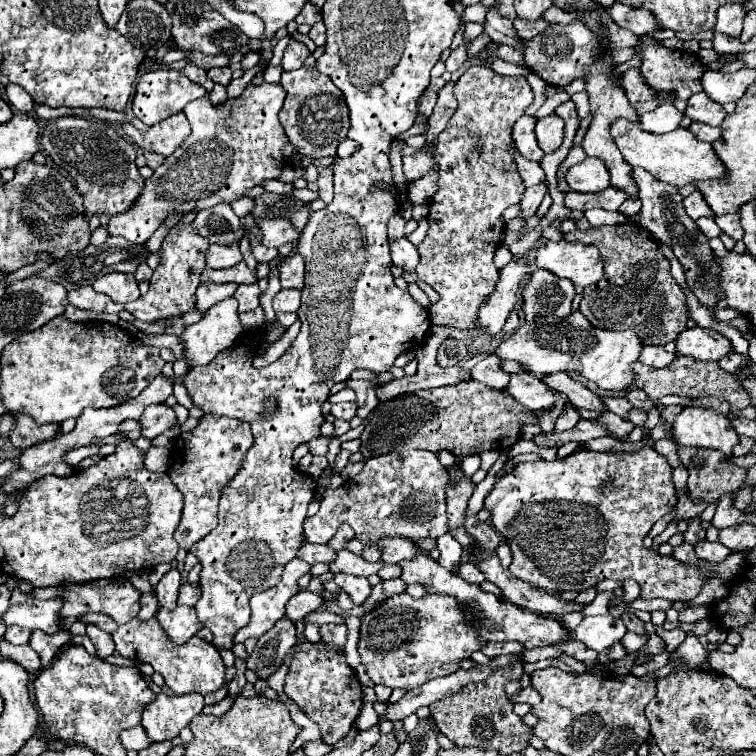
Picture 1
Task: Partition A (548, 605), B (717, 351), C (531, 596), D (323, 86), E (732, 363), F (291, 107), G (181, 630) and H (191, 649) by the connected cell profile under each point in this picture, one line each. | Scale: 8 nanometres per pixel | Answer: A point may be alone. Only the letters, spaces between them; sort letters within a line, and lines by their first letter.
A C
B
D F
E
G
H

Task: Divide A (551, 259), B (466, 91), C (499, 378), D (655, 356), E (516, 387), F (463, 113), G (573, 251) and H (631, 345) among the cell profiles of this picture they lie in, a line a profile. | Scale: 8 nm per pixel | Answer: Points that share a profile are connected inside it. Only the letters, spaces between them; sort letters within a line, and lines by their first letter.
A G
B F
C
D
E
H

